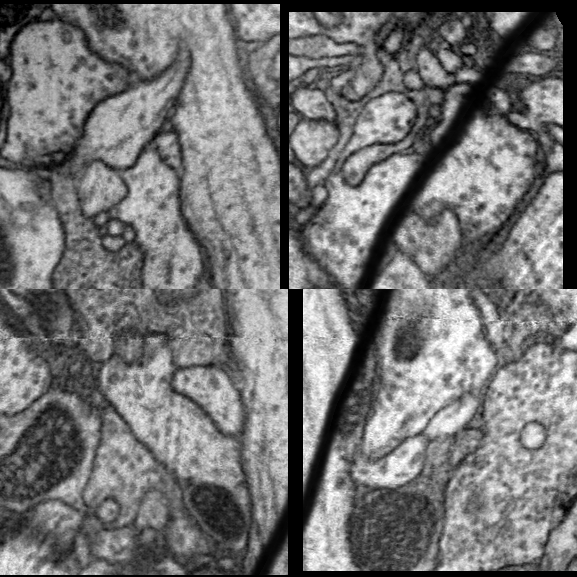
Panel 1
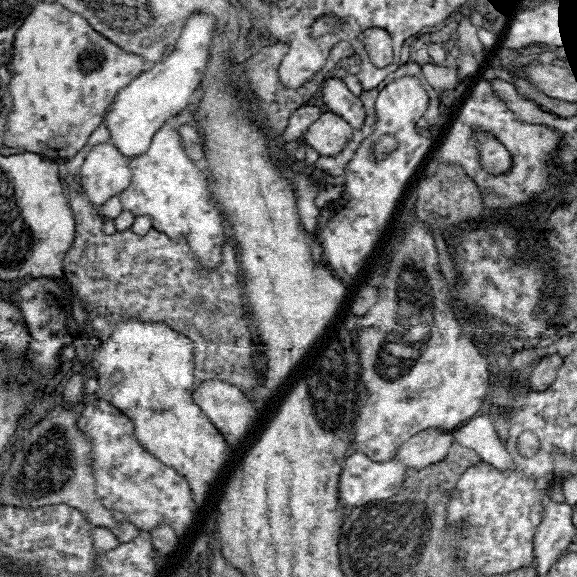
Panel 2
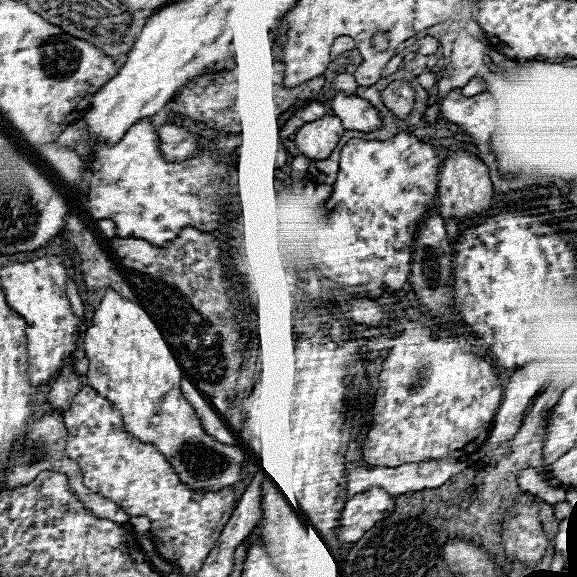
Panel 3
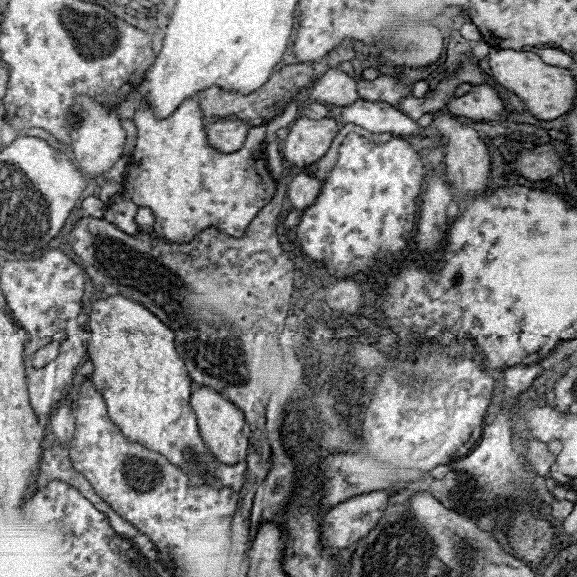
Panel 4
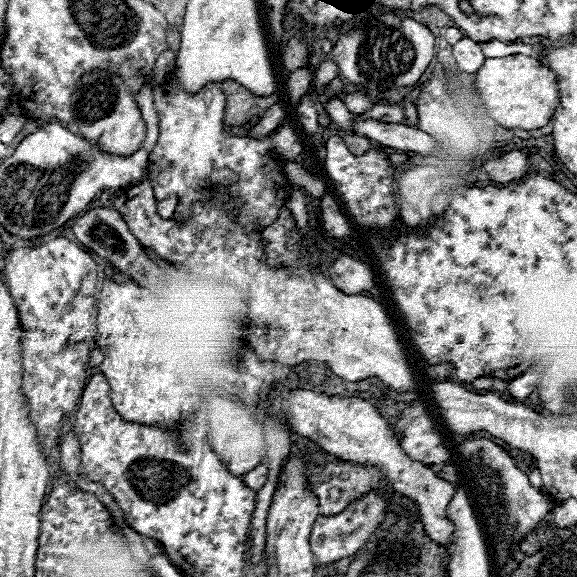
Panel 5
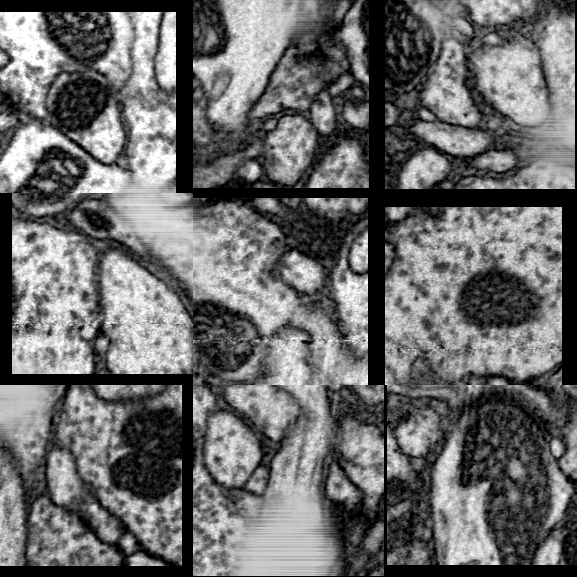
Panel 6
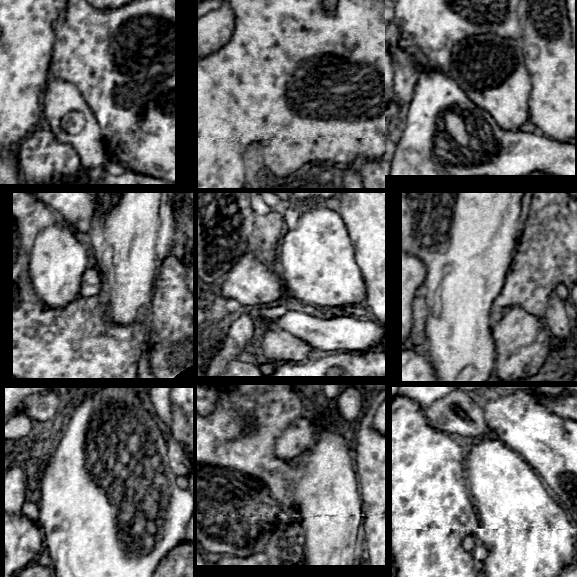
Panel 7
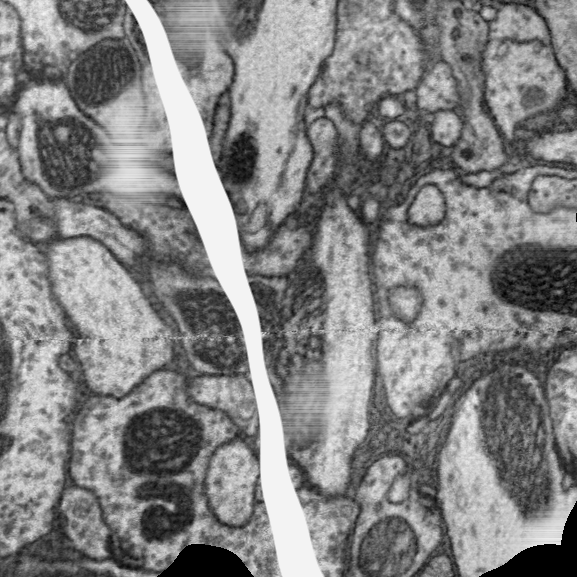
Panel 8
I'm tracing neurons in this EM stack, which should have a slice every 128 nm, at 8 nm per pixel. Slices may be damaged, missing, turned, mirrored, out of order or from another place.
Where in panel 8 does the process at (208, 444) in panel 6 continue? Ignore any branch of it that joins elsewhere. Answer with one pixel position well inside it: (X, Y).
(233, 471)

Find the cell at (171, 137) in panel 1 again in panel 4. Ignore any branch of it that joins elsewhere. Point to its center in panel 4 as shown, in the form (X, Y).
(227, 136)

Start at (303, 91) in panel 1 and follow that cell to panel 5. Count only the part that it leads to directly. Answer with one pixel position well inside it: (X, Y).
(397, 136)

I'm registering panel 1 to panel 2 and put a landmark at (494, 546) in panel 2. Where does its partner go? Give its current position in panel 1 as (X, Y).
(506, 538)

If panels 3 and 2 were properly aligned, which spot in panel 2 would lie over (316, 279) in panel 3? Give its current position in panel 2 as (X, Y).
(329, 285)

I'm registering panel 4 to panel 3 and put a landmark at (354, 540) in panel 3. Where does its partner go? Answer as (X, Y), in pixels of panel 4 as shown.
(358, 529)

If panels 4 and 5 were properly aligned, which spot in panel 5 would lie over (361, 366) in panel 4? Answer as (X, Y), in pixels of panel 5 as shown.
(387, 356)

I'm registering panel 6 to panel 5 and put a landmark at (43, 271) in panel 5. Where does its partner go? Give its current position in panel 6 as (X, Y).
(48, 263)

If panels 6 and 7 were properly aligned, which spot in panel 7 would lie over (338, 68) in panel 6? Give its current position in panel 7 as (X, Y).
(564, 261)

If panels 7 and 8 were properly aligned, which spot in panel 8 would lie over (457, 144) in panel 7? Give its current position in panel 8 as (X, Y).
(63, 165)

